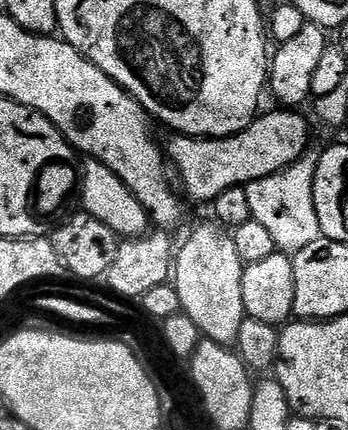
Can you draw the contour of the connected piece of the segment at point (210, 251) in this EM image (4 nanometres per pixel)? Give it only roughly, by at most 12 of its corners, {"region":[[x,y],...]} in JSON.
{"region":[[204,222],[174,254],[183,314],[209,342],[235,343],[246,263]]}

